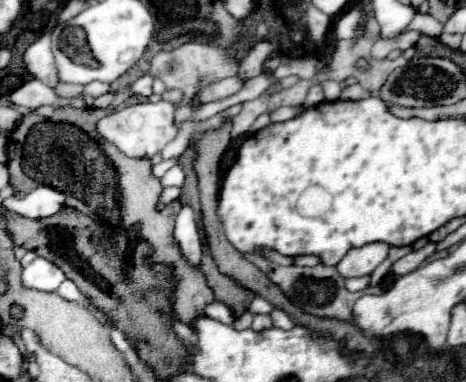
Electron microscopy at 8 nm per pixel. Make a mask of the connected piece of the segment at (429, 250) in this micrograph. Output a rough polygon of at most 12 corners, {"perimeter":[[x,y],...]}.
{"perimeter":[[433,242],[393,262],[391,274],[405,276],[433,252]]}

